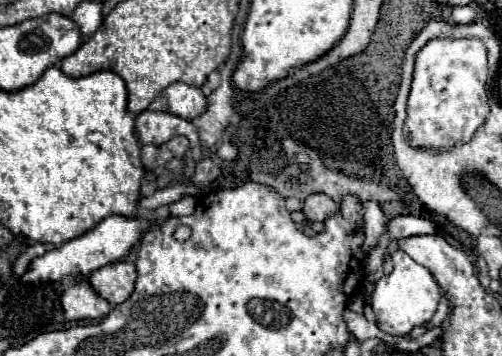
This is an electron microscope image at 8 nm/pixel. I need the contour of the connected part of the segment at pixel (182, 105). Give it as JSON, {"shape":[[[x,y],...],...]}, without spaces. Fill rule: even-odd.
{"shape":[[[172,83],[148,105],[148,109],[166,111],[182,119],[194,119],[194,115],[202,115],[202,111],[206,111],[206,97],[198,87]]]}

